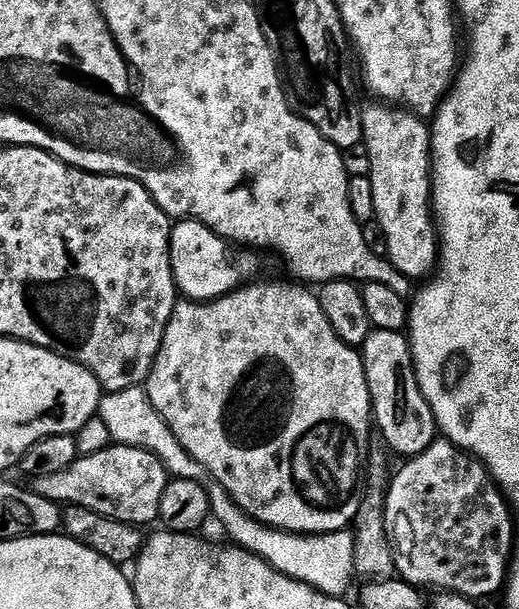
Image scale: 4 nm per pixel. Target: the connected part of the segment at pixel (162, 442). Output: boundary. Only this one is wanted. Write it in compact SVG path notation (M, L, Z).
M139 387L123 392L102 396L99 402L98 416L108 426L112 440L116 444L137 446L148 449L158 455L159 460L167 466L168 472L182 480L204 480L207 472L203 465L197 464L181 447L171 429L156 412L147 398L146 392Z

